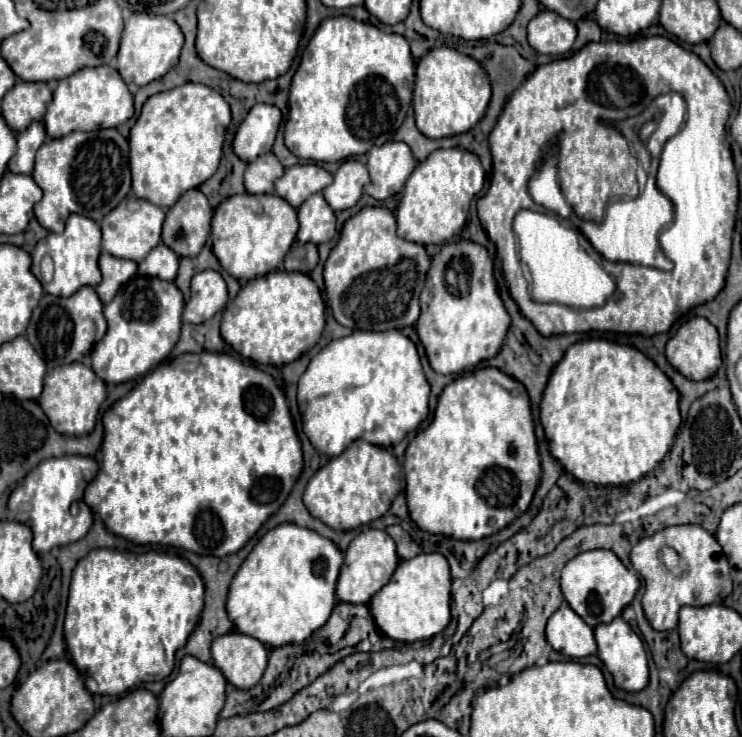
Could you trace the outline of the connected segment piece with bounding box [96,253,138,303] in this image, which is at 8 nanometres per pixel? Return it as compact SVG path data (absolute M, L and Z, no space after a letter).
M102 253L98 259L100 271L102 271L102 281L96 285L96 293L102 303L110 303L114 299L116 291L130 281L136 275L136 263L128 259L118 259L108 253Z

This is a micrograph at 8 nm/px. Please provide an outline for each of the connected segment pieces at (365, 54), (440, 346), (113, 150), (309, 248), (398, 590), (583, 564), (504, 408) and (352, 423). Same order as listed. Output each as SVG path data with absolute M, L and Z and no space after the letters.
M328 17L320 23L320 27L316 29L314 37L310 39L310 43L306 45L304 53L302 53L302 61L300 61L300 67L292 79L292 85L290 85L290 97L288 97L288 105L290 105L290 111L288 111L288 121L286 121L286 129L284 129L284 143L286 147L300 159L308 159L308 161L316 161L316 163L322 163L322 161L328 161L328 163L336 163L336 161L342 161L342 159L348 159L352 155L362 155L362 153L368 153L370 147L376 147L376 145L382 145L382 143L388 143L394 139L394 133L398 131L398 127L402 125L404 117L406 117L406 111L410 107L410 101L412 101L412 91L414 91L414 61L412 61L412 55L410 55L410 47L406 43L406 39L402 35L394 35L394 33L384 33L380 29L376 29L374 25L370 23L360 23L352 17Z
M464 239L446 243L432 257L426 289L428 299L422 301L416 333L436 373L464 373L500 351L510 317L496 291L492 259L482 245Z
M100 129L90 133L74 131L60 139L46 139L38 149L32 177L44 191L40 203L34 205L36 219L44 229L62 233L64 223L72 213L100 223L130 191L128 141L118 133L118 129Z
M294 243L284 259L286 271L298 271L298 273L310 273L318 263L318 249L314 243Z
M422 553L422 555L416 555L414 559L400 561L390 583L382 587L382 591L378 591L374 599L370 599L368 607L378 629L386 637L394 641L404 641L404 643L426 641L442 633L452 619L450 585L452 585L452 577L450 577L450 567L446 559L438 553L430 553L430 555Z
M594 549L594 551L578 553L574 559L570 559L564 565L560 585L566 603L584 623L588 623L594 629L596 625L610 623L614 617L622 613L622 609L634 599L640 581L620 563L620 559L612 551Z
M486 367L486 369L476 369L474 373L466 373L458 379L454 379L452 383L448 383L444 387L444 391L438 397L438 405L434 411L434 419L430 421L430 425L426 429L422 429L410 443L406 449L406 461L404 461L404 475L406 475L406 501L408 501L408 511L410 517L414 519L414 523L418 523L418 527L422 527L422 531L430 531L430 533L440 533L440 535L450 535L452 539L484 539L488 535L498 533L500 529L504 529L506 525L510 525L516 517L520 517L530 501L532 495L538 487L540 481L540 457L538 457L538 449L536 449L536 437L534 437L534 423L532 423L532 411L530 411L530 399L528 393L524 389L522 383L518 383L516 379L512 379L510 375L502 373L500 369L494 367Z
M392 329L392 331L354 331L352 335L348 337L340 337L340 339L334 339L330 345L326 345L308 365L308 369L302 373L300 381L298 381L298 409L300 409L300 415L302 415L302 431L306 433L306 437L310 439L310 443L324 455L328 457L338 457L354 439L366 439L368 443L374 443L376 447L392 447L396 443L400 443L406 433L414 431L428 415L428 397L430 397L430 385L426 381L426 375L422 371L422 363L420 363L420 357L418 357L418 351L416 351L416 345L404 337L400 331Z

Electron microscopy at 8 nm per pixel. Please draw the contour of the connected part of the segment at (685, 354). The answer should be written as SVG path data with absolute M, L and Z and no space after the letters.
M694 317L690 321L686 321L678 333L666 343L666 359L670 361L670 365L682 373L686 379L692 381L704 381L714 377L714 373L718 371L718 367L722 365L722 353L720 353L720 339L718 339L718 331L716 327L704 319L704 317Z

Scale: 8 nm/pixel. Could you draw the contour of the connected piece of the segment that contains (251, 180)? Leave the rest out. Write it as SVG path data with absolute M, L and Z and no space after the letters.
M274 153L260 155L246 167L244 185L246 191L252 195L268 195L274 193L274 181L284 175L282 163L276 159Z

